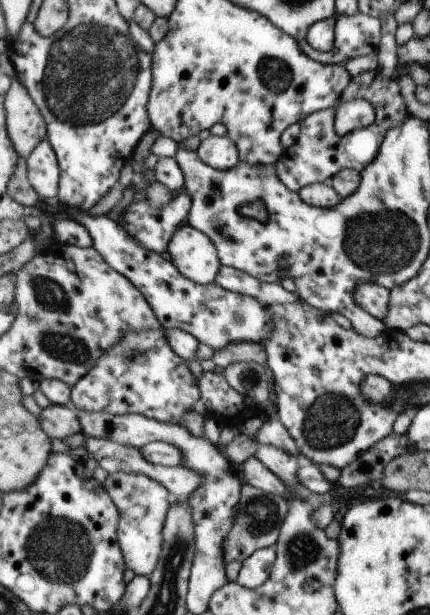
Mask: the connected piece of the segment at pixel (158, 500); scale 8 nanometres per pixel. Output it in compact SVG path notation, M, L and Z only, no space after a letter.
M110 473L102 484L119 511L117 539L125 565L136 576L149 578L161 555L163 525L173 501L172 494L165 489L165 485L139 473Z

